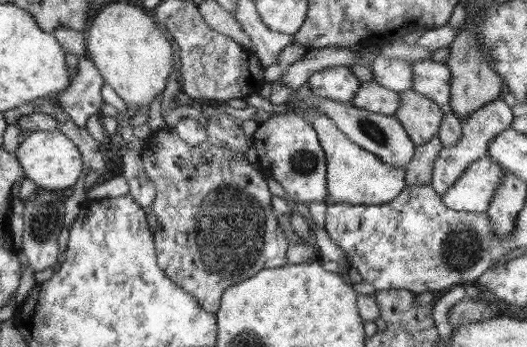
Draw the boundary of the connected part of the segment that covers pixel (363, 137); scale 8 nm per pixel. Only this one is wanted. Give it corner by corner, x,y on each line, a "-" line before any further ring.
315,94
311,95
311,99
299,101
296,105
300,109
321,109
321,113
325,113
325,117
329,117
337,125
337,129
345,133
355,145
377,155
389,166
395,168
406,166
413,157
416,146
403,128
403,124
395,116
373,113
361,109
351,102
341,103
323,96
315,96

